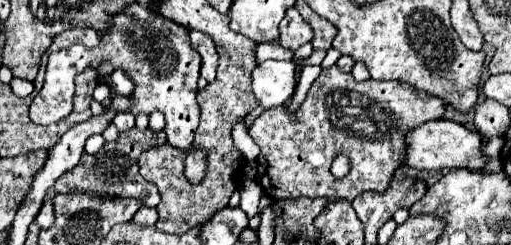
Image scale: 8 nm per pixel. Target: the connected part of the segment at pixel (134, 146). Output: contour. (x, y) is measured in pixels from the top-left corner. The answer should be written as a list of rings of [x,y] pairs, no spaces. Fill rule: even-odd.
[[[133,127],[131,131],[123,131],[119,133],[117,141],[105,143],[101,147],[99,153],[89,155],[83,153],[81,161],[77,163],[77,167],[73,167],[71,171],[67,171],[65,175],[61,175],[55,183],[55,193],[69,193],[69,191],[87,191],[93,197],[131,197],[131,199],[139,199],[143,201],[143,205],[147,207],[157,207],[159,205],[159,191],[153,183],[149,183],[147,179],[141,177],[139,169],[137,169],[137,157],[157,145],[165,143],[165,133],[153,133],[151,129],[147,131],[139,131],[137,127]]]

